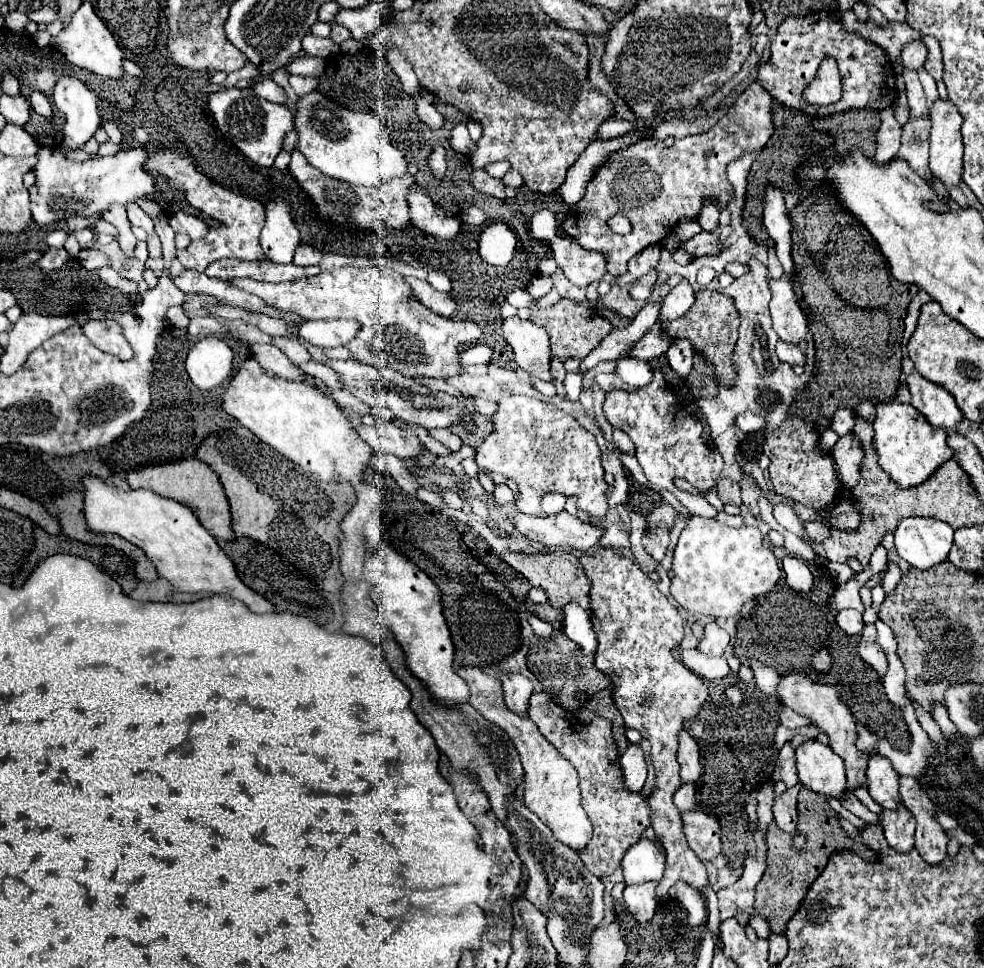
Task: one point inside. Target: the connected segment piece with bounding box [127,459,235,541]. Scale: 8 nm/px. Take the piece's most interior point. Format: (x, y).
(192, 483)

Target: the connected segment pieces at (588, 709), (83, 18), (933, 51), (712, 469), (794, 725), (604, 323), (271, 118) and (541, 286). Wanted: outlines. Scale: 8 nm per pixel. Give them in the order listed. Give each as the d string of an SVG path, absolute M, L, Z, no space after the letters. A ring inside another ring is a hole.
M603 689L603 691L599 691L597 695L593 695L593 699L589 699L589 703L585 703L579 721L581 721L581 723L589 723L589 721L595 719L597 715L607 715L607 719L611 721L611 725L613 725L613 739L615 739L615 743L617 743L619 755L623 755L625 749L629 747L629 741L627 741L627 737L625 737L625 727L623 727L621 713L615 709L611 689Z
M87 1L75 11L69 27L61 35L51 39L51 45L55 49L59 49L69 63L75 63L77 67L83 67L83 69L87 69L87 71L91 71L95 75L101 75L101 77L107 77L107 79L123 79L125 77L125 69L123 69L125 53L119 47L113 33L95 15L91 3L87 3Z
M921 37L921 41L927 47L927 61L925 61L925 71L935 79L941 81L943 79L943 59L941 59L941 47L937 43L937 39L933 37Z
M655 371L653 381L639 389L639 391L623 391L623 389L613 389L611 393L607 393L605 405L603 405L605 417L609 419L609 423L621 431L625 431L629 435L629 439L635 443L637 447L637 455L643 461L645 459L645 467L651 467L651 475L653 477L661 477L661 475L669 475L671 473L671 493L679 499L679 503L683 507L689 509L691 515L699 515L699 517L707 517L707 519L715 519L717 517L717 509L713 505L709 505L703 497L697 495L685 495L685 491L677 491L677 487L673 485L675 477L687 479L691 485L701 487L699 491L707 491L709 487L715 485L715 479L723 467L723 459L719 455L719 451L711 449L709 445L705 445L705 441L701 439L703 433L703 425L697 417L691 417L689 413L685 413L679 405L679 401L675 399L675 395L671 395L665 379L661 373ZM667 429L671 429L671 467L663 467L663 461L655 461L657 465L653 465L653 459L661 459L661 451L665 445L665 437L667 437Z
M785 705L781 707L779 717L781 717L781 725L785 725L785 727L789 727L789 729L799 729L799 727L803 727L803 725L809 725L809 723L811 723L807 717L803 717L803 715L795 713L793 709L789 709L789 707L785 707Z
M561 299L557 305L553 305L549 309L531 307L531 319L539 327L547 329L547 333L551 337L551 351L561 363L565 363L567 359L573 359L573 357L585 359L589 355L589 351L593 347L597 347L601 337L605 337L613 331L613 325L607 319L603 319L601 315L597 315L595 309L585 307L573 299Z
M225 89L219 93L213 93L209 97L209 109L213 113L213 119L219 127L219 131L253 163L259 167L271 167L275 157L281 151L283 137L289 129L293 129L293 113L277 103L271 103L267 99L261 99L253 93L253 89Z
M538 274L532 278L527 286L527 292L538 299L545 296L553 287L552 279L544 274Z

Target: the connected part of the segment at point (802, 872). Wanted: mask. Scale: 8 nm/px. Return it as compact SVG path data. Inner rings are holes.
M801 787L797 811L799 811L797 831L807 837L807 847L803 853L795 851L793 837L789 833L783 833L775 823L771 823L767 829L769 867L757 885L755 909L761 917L765 917L769 921L771 933L785 933L785 923L793 917L793 913L797 911L797 905L801 903L801 899L805 897L805 891L809 889L809 883L813 883L813 879L817 879L817 875L825 869L825 863L835 849L851 849L857 855L863 855L865 859L875 859L875 855L869 847L865 847L857 839L845 835L845 831L837 823L835 811L829 807L827 799L821 793L815 793L807 787Z

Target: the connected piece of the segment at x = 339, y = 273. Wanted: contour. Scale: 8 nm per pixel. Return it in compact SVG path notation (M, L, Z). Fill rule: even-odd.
M333 267L321 271L315 277L289 281L289 283L263 283L253 279L233 279L233 287L239 287L251 295L257 295L267 305L281 311L299 315L305 321L311 319L353 319L359 323L359 333L345 347L357 361L371 363L375 367L391 367L405 377L423 375L445 379L459 373L459 347L475 345L483 335L483 329L475 321L453 321L441 317L419 303L409 285L397 271L387 267ZM373 295L385 295L385 311L375 311L371 305Z

